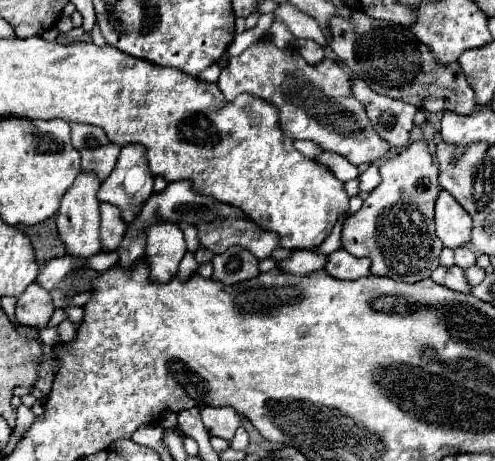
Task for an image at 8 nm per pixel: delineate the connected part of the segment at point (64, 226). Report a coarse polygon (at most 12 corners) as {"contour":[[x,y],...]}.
{"contour":[[80,172],[58,210],[70,256],[100,252],[100,182]]}

